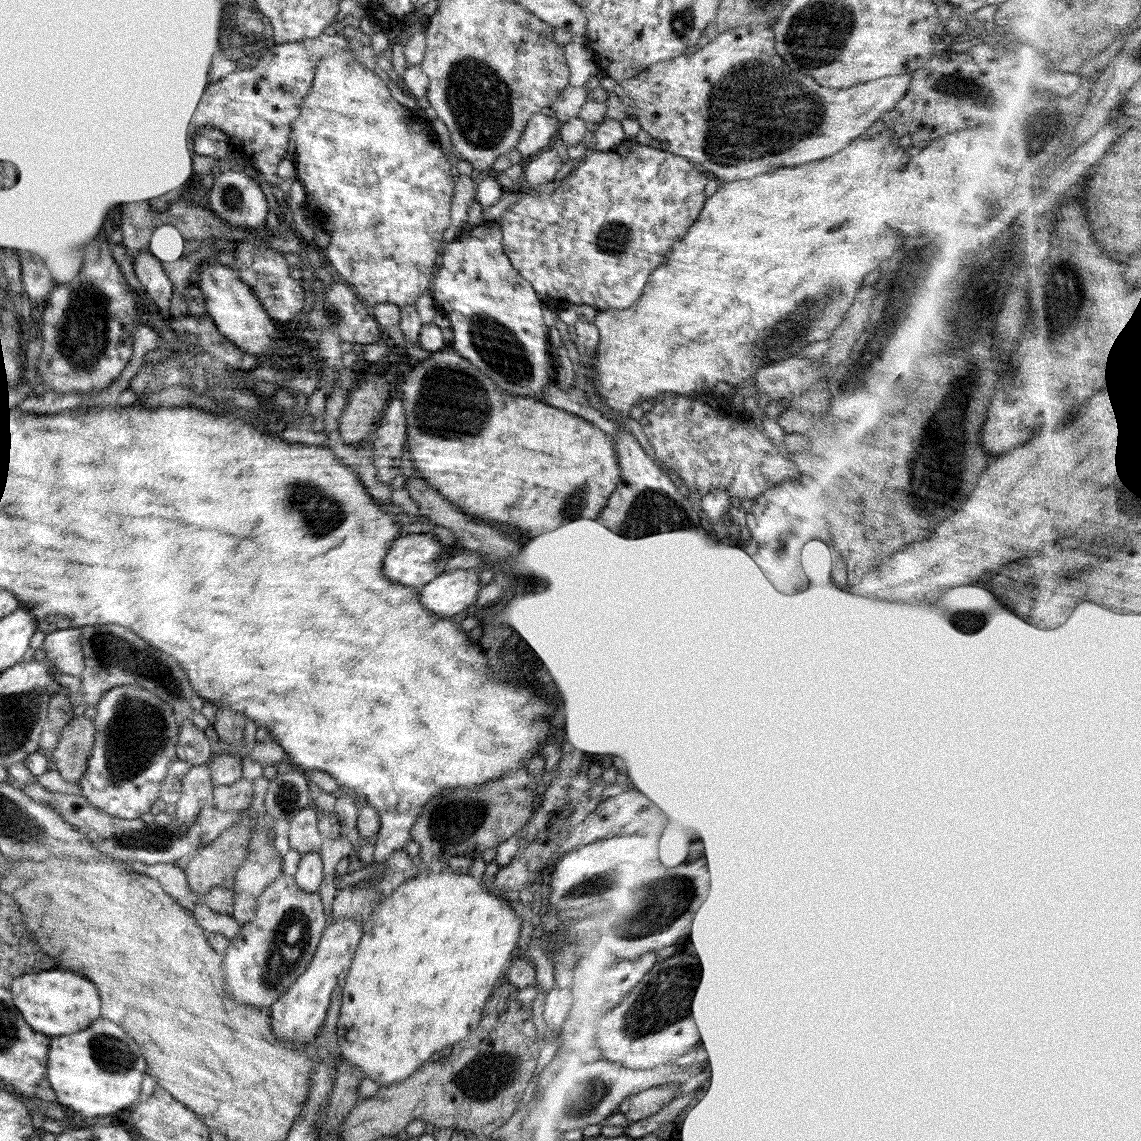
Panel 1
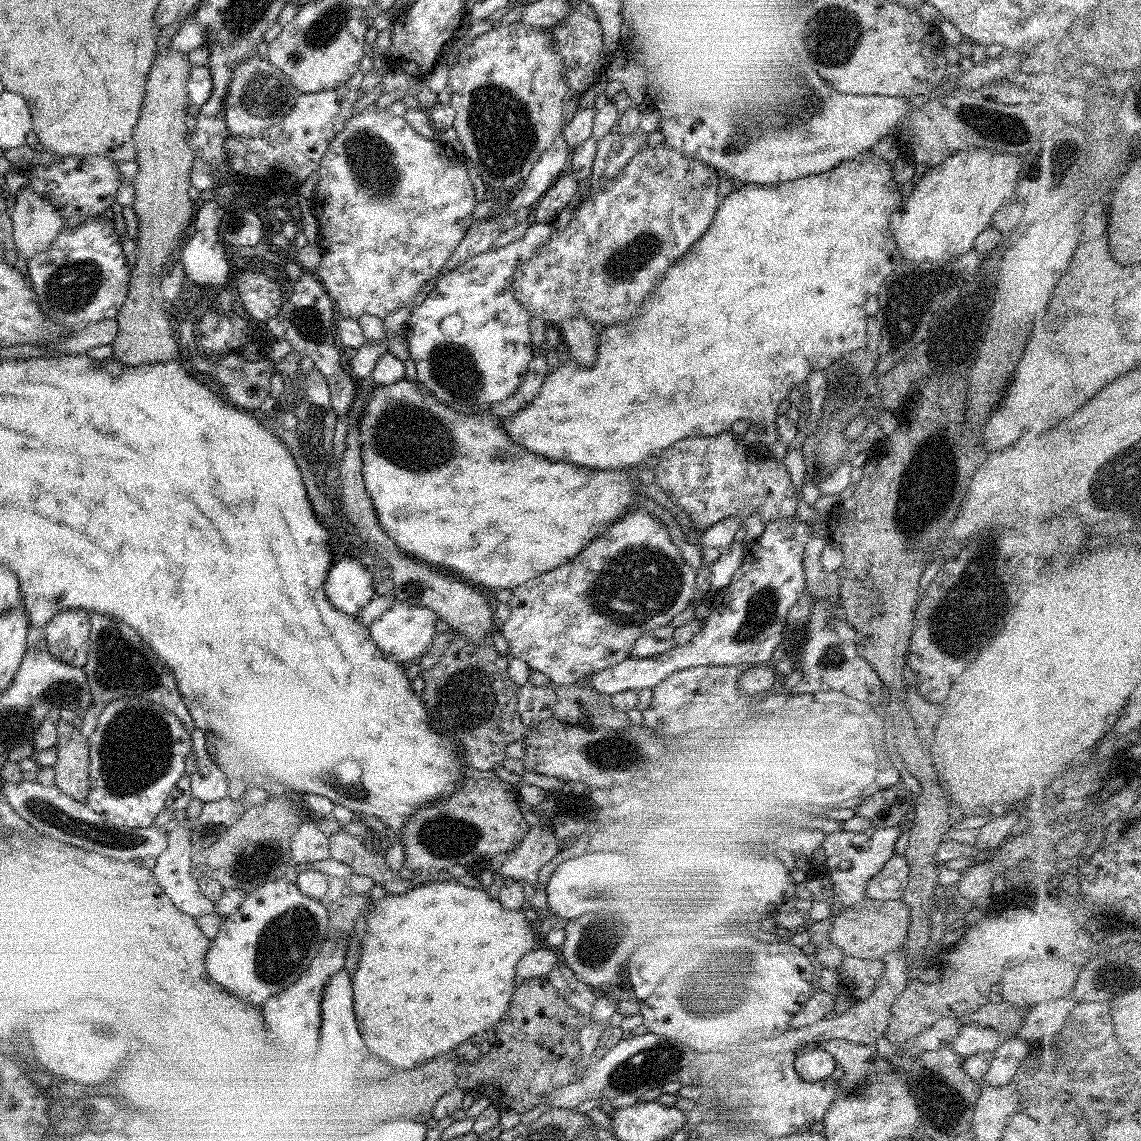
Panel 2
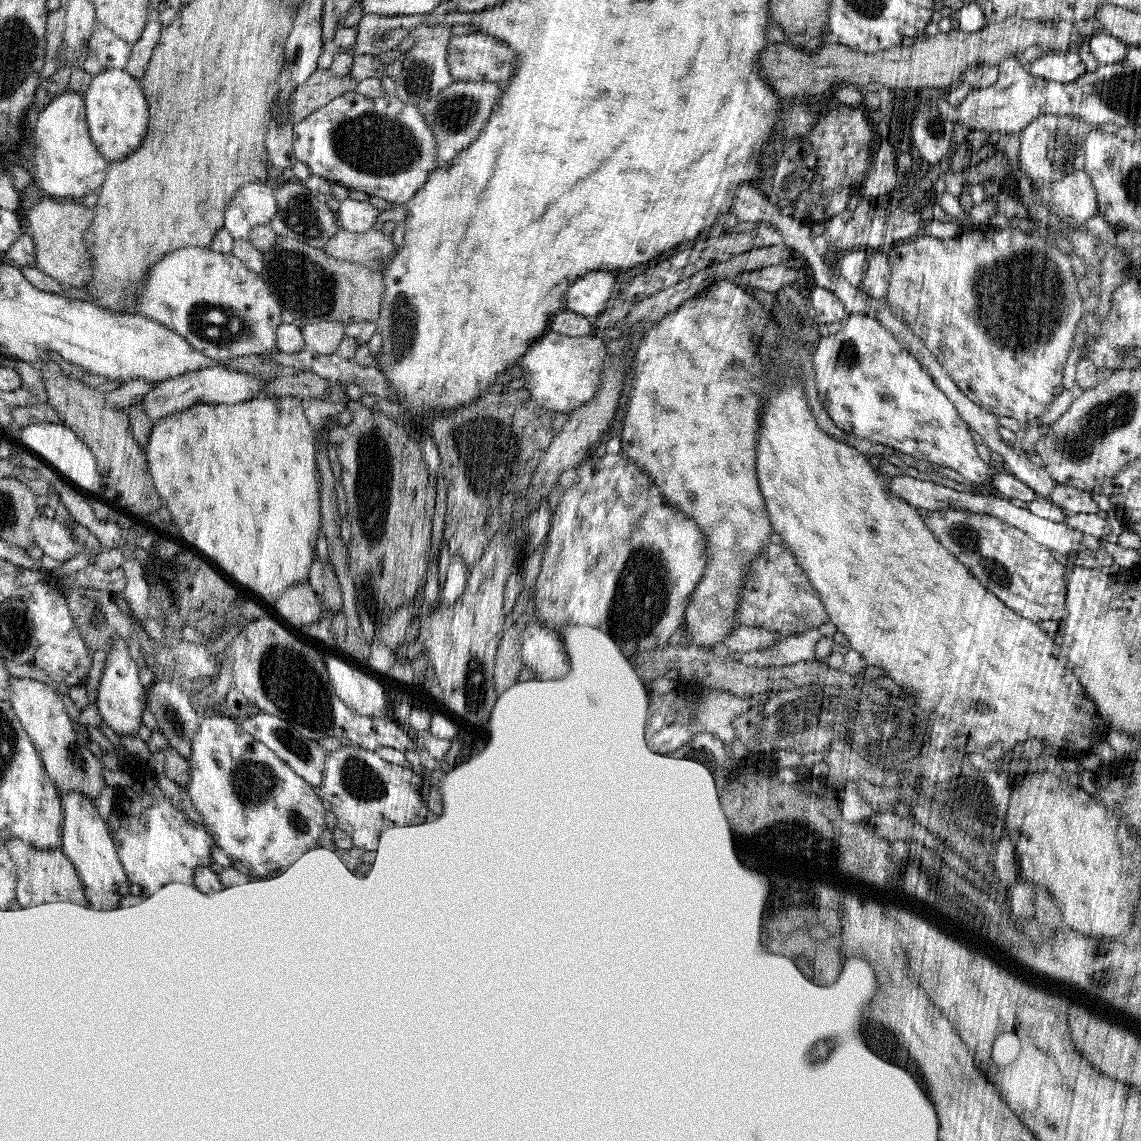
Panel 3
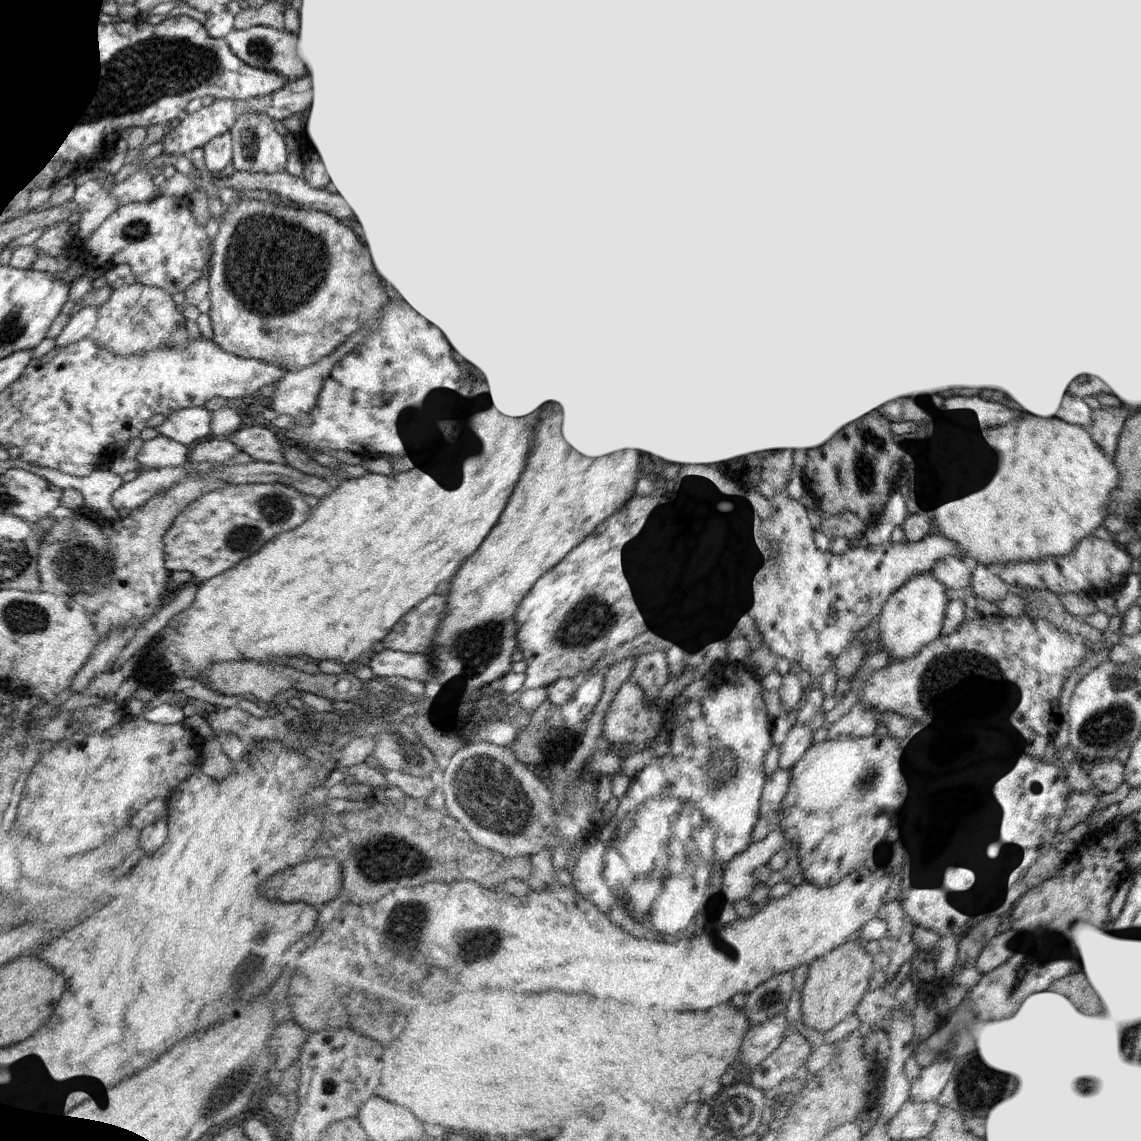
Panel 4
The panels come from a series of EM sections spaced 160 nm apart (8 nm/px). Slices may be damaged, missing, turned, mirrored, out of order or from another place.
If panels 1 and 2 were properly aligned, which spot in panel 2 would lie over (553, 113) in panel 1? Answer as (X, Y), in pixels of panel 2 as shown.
(577, 121)

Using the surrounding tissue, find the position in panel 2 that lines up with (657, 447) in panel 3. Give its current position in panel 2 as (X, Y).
(526, 561)

